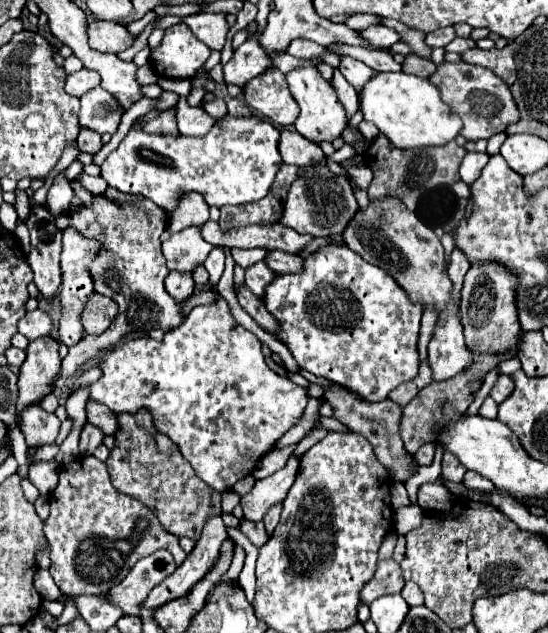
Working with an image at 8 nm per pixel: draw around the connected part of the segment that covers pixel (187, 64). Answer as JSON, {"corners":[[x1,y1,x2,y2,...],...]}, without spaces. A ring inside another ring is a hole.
{"corners":[[178,23,164,31,164,39,162,39,160,47,156,51,152,51,152,65,154,65,156,73,162,77,190,79,206,63,208,57,210,57,210,47,206,43,202,43,186,23]]}

